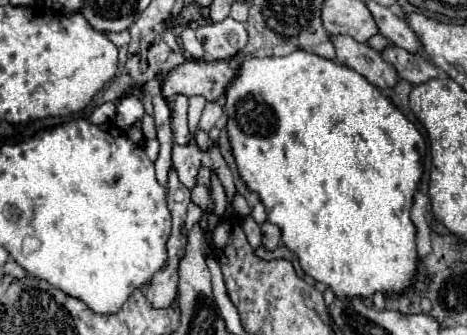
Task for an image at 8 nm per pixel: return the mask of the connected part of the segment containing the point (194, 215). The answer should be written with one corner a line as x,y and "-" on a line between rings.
190,202
188,204
187,217
184,222
184,226
187,231
190,231
190,227
192,227
192,225
196,225
196,223
200,221
200,217
202,217
202,213
204,213
204,211
202,211
202,209
200,209
200,207
198,207
193,202

